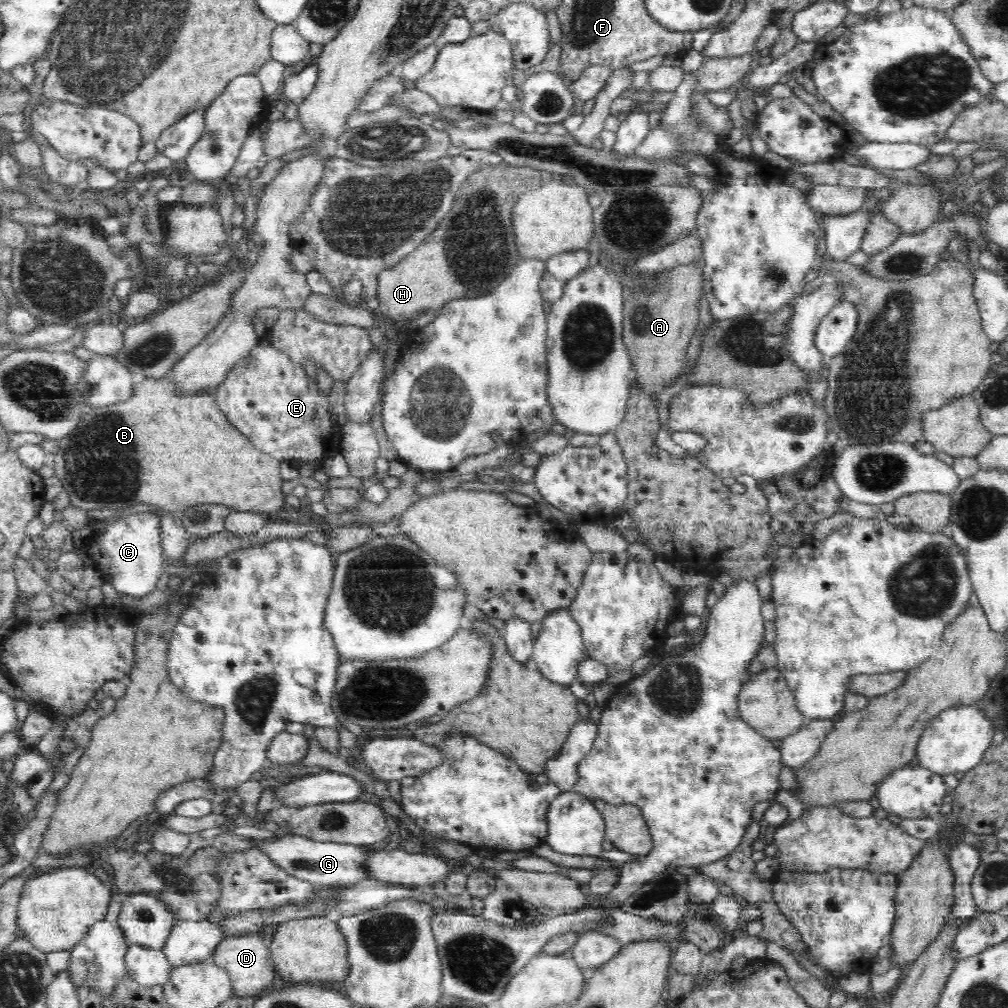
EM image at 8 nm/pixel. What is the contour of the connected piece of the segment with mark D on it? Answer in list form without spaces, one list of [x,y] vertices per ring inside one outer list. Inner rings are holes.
[[[257,933],[223,938],[212,954],[212,961],[216,963],[216,966],[228,971],[232,983],[232,994],[242,998],[260,995],[270,989],[276,974],[270,949]]]

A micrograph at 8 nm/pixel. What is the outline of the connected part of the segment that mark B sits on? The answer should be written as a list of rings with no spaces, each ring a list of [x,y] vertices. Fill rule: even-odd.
[[[145,377],[134,384],[134,392],[128,400],[93,408],[86,420],[92,420],[92,428],[76,426],[72,434],[67,434],[68,438],[59,440],[53,466],[69,497],[69,504],[79,509],[117,510],[117,514],[121,514],[130,506],[150,504],[168,512],[182,513],[200,502],[200,505],[226,505],[231,511],[274,513],[284,506],[286,496],[282,493],[281,461],[259,451],[247,436],[228,422],[210,391],[178,394],[170,377]]]

